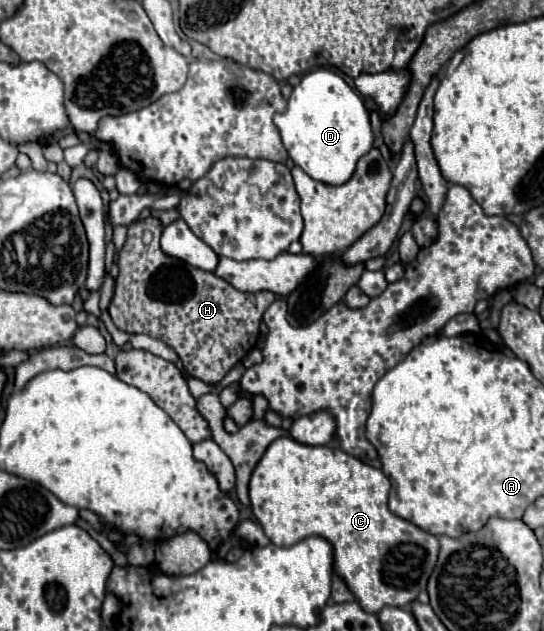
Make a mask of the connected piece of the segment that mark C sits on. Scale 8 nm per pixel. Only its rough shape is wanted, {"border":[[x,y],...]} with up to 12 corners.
{"border":[[271,442],[249,482],[265,536],[313,534],[375,614],[427,586],[437,536],[339,448]]}

